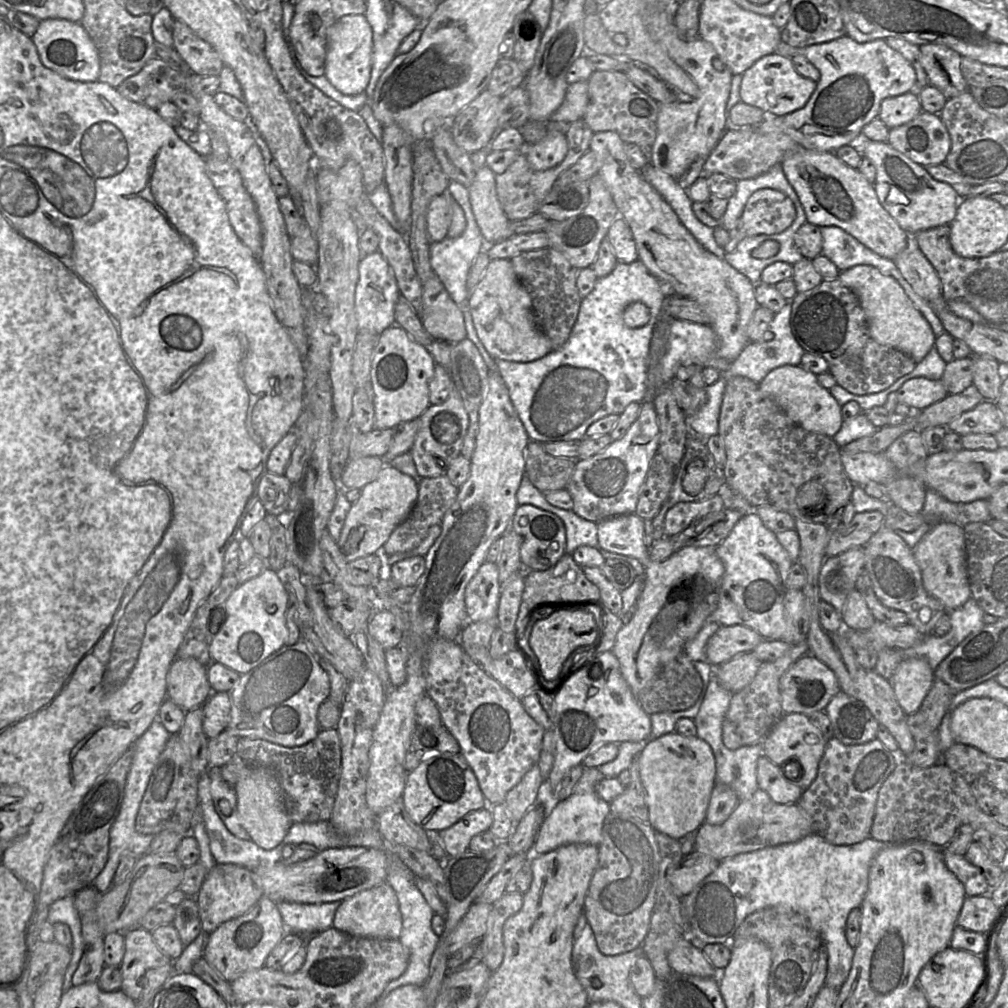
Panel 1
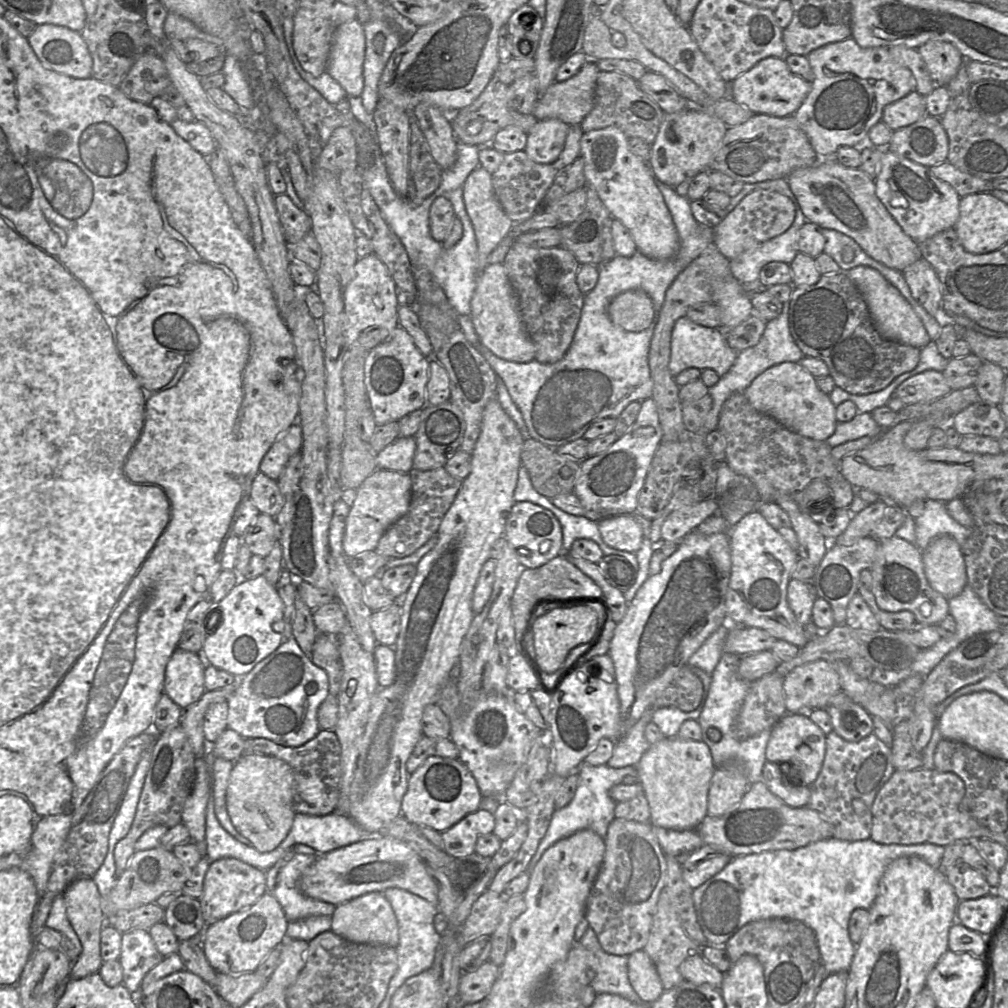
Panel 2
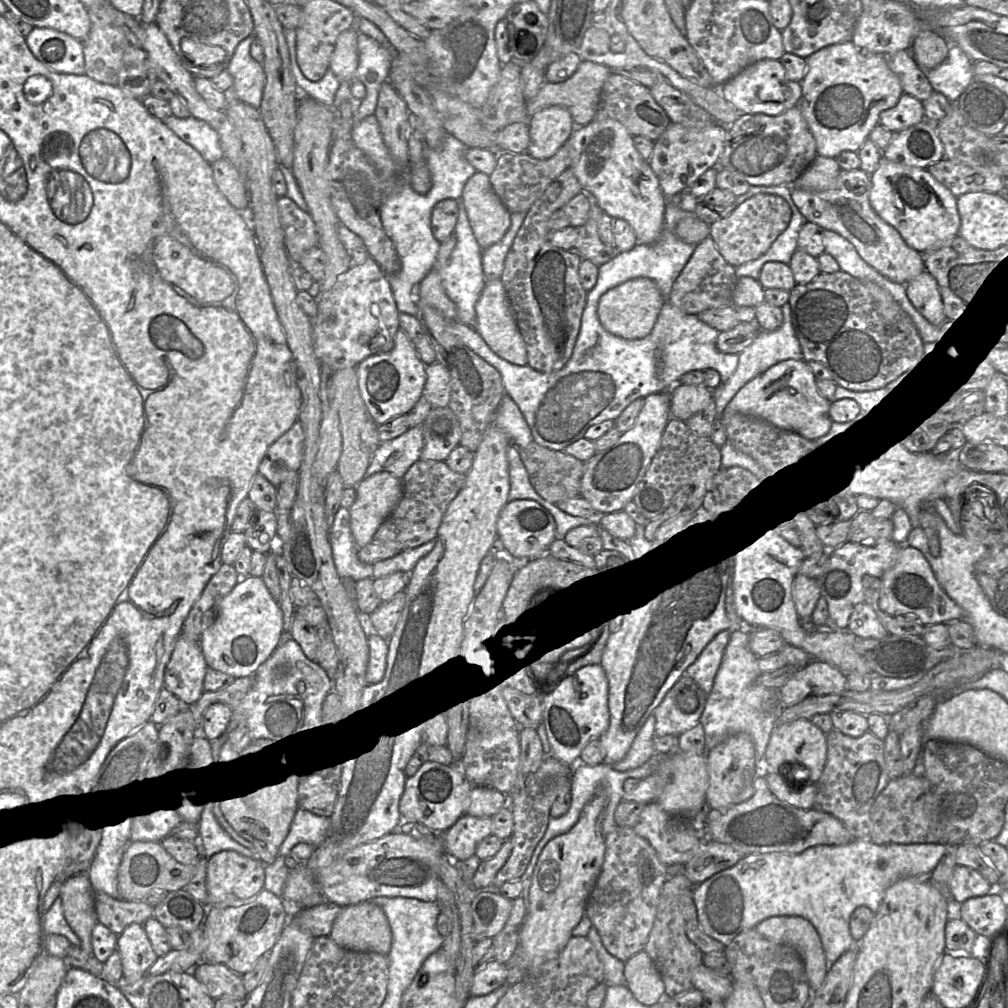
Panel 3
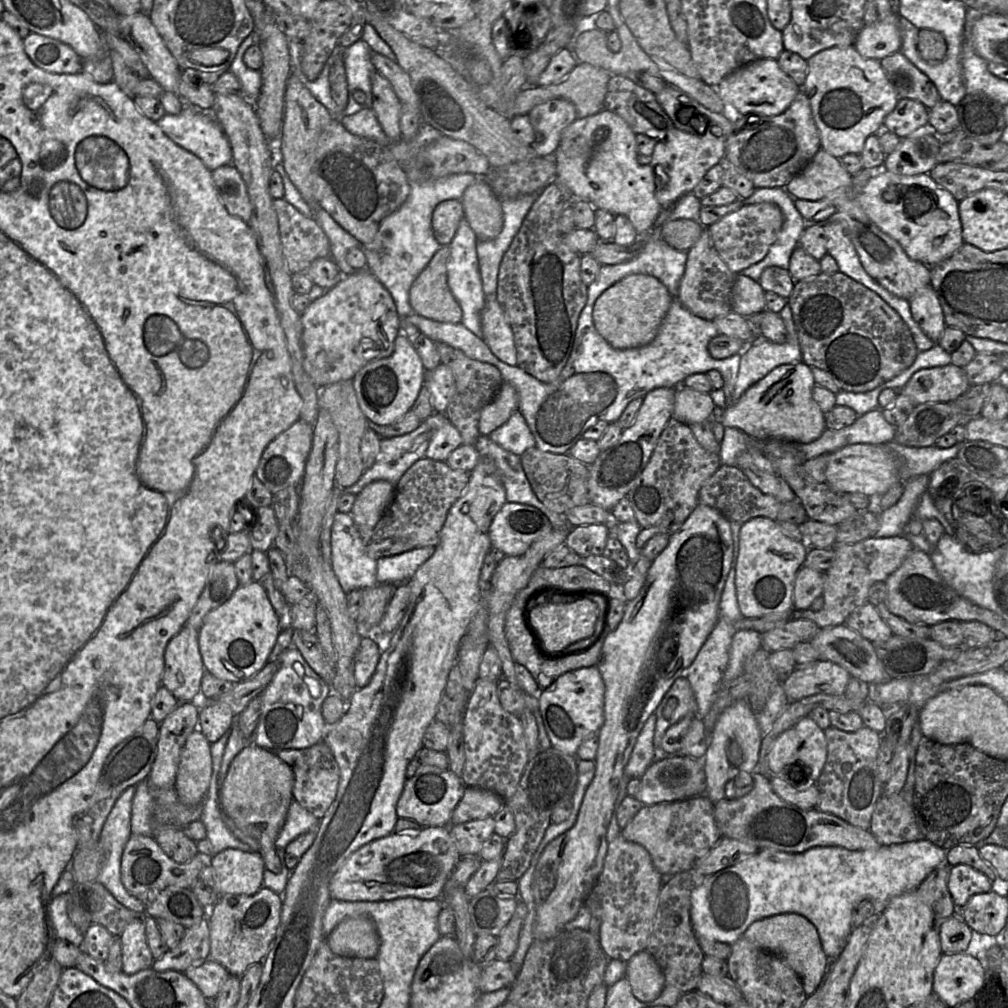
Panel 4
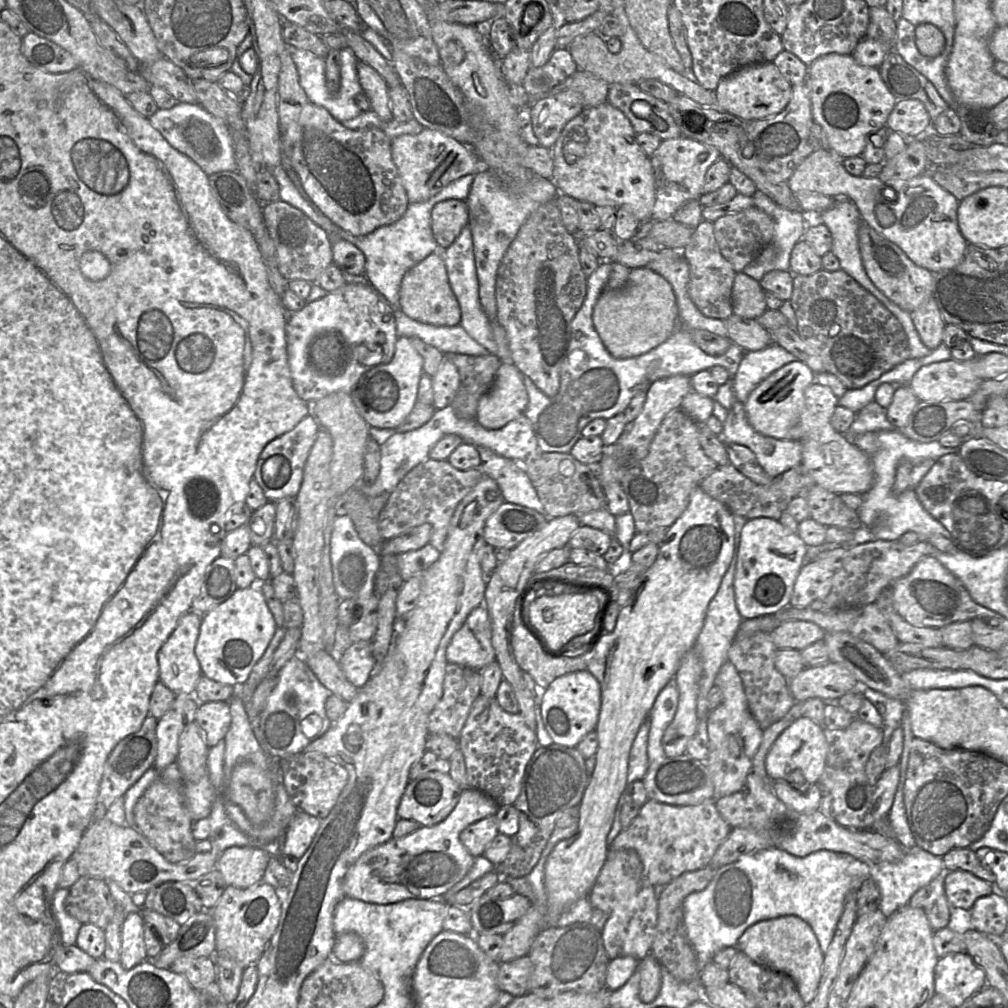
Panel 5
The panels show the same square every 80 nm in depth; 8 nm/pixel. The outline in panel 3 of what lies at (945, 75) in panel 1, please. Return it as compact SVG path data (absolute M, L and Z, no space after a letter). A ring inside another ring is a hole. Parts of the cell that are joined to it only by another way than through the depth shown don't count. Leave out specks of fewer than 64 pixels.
M930 29L922 30L912 45L912 56L925 75L927 70L942 64L948 57L948 53L946 39Z

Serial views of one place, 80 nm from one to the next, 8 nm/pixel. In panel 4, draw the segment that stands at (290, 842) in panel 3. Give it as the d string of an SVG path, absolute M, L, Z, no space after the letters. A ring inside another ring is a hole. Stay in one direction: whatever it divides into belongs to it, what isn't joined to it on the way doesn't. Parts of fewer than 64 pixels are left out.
M293 800L289 806L285 823L275 841L276 848L285 847L298 836L316 830L320 820Z

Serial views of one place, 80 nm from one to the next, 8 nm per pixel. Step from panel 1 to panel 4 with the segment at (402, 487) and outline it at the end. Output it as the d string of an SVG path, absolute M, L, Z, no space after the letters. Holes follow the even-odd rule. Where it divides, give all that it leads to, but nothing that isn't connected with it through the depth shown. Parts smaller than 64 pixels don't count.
M376 480L366 485L356 495L350 515L361 534L368 538L388 508L395 493L395 486L387 480Z

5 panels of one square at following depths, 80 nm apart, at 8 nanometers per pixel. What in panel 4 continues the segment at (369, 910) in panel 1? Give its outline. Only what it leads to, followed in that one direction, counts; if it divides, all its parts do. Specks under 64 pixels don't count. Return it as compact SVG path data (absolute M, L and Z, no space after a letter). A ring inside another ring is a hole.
M359 916L341 921L327 936L330 950L339 956L375 958L379 950L379 937L374 923Z

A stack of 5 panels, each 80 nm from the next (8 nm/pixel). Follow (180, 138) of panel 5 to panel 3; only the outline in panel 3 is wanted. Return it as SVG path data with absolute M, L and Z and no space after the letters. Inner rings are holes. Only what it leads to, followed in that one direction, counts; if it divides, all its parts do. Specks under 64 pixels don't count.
M172 115L163 122L179 138L197 150L209 164L223 158L219 135L205 121L193 116L178 118Z

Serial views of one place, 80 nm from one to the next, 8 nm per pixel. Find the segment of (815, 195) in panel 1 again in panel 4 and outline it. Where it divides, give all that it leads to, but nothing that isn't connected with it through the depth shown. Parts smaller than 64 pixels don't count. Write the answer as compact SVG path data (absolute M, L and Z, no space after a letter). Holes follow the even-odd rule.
M863 168L852 177L851 186L841 187L820 200L794 199L794 203L807 225L840 223L852 241L865 271L890 293L909 301L919 289L930 285L930 267L909 258L901 245L881 231L865 214L858 202L862 188L880 170Z

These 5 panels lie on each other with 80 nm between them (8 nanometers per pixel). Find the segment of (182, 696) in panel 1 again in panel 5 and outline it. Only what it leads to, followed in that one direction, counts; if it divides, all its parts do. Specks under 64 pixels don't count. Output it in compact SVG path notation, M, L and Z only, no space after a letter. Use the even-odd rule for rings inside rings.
M186 612L157 653L159 681L175 694L194 695L197 683L202 676L201 666L195 655L195 645L204 614Z

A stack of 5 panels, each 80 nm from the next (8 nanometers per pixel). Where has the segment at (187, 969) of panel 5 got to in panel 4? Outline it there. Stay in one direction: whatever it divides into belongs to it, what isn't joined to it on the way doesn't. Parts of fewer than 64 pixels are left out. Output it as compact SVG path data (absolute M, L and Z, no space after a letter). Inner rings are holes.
M211 959L198 963L184 974L199 988L207 1000L216 998L230 975L225 967Z

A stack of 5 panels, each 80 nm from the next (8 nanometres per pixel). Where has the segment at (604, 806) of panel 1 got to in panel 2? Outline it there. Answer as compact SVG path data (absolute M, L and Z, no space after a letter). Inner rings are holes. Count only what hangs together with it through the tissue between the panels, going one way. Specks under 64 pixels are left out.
M582 763L578 768L579 775L578 785L573 799L563 808L553 812L549 827L540 841L535 854L533 855L527 872L531 874L535 865L543 853L555 842L567 838L577 831L590 829L605 839L608 826L615 818L616 802L610 797L609 790L614 785L620 784L627 775L637 775L636 766L626 766L622 768L613 768L607 764L598 766Z

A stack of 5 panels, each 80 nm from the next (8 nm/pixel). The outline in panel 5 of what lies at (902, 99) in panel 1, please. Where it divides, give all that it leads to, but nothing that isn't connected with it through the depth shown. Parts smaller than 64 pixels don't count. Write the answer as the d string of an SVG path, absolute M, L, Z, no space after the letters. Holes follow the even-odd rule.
M902 100L894 105L885 127L905 139L920 138L931 131L931 119L920 101Z

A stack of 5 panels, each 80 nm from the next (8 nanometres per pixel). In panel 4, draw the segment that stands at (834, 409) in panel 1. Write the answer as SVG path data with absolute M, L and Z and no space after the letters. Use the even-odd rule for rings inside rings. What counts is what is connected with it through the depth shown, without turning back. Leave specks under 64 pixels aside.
M803 361L780 365L747 389L735 403L730 403L719 422L724 427L737 428L758 440L811 443L826 430L825 414L812 397L815 385L812 367Z

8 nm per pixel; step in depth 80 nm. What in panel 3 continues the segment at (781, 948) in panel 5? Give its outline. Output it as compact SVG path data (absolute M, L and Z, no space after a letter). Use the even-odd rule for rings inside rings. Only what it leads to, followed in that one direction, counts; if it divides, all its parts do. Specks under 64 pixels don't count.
M774 916L757 924L755 930L765 938L793 947L803 960L810 989L817 991L826 978L827 960L815 927L800 916Z

